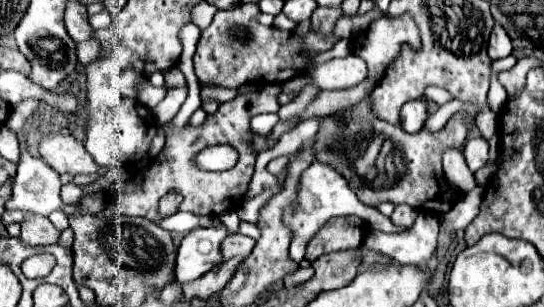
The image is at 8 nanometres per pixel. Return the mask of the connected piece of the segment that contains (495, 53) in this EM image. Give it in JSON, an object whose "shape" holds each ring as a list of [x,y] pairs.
{"shape":[[[495,25],[493,31],[491,31],[491,37],[489,37],[489,57],[491,59],[503,59],[503,57],[509,57],[511,51],[513,51],[513,43],[511,39],[507,37],[505,29],[501,25]]]}

